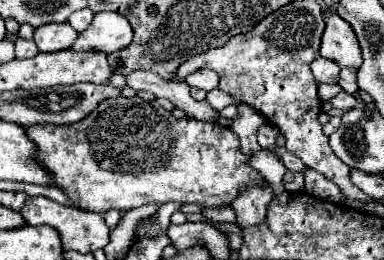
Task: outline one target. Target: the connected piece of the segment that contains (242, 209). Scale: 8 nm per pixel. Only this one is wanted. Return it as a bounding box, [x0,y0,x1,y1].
[232,184,274,228]

